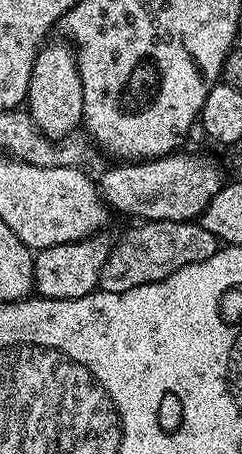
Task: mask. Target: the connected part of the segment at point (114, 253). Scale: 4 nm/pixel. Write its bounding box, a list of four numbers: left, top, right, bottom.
[99,219,222,293]

